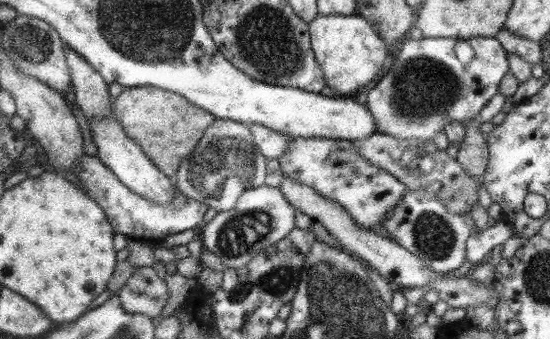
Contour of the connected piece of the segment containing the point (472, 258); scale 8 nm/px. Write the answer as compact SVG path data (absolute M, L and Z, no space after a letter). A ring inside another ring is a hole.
M501 220L484 230L477 231L467 240L468 259L475 266L479 260L483 260L495 246L501 246L507 238L514 234L511 227Z

